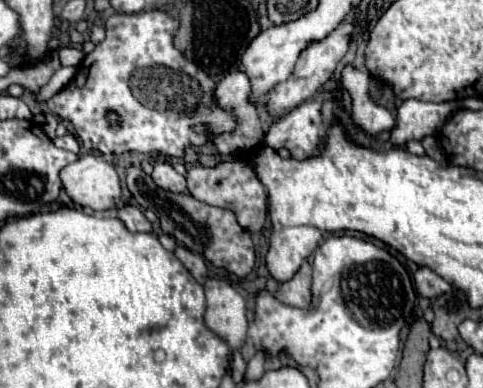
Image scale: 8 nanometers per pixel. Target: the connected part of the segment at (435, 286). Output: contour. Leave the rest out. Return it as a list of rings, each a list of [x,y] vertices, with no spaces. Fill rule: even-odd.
[[[420,267],[414,273],[414,283],[416,283],[416,291],[422,297],[438,297],[446,291],[450,291],[450,283],[444,281],[440,275],[436,275],[434,271],[430,271],[428,267]]]

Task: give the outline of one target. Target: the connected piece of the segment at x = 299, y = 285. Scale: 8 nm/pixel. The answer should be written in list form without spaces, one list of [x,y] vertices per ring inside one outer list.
[[[304,261],[290,281],[276,281],[274,277],[270,277],[266,289],[282,303],[306,309],[310,305],[310,273],[312,273],[310,263]]]

